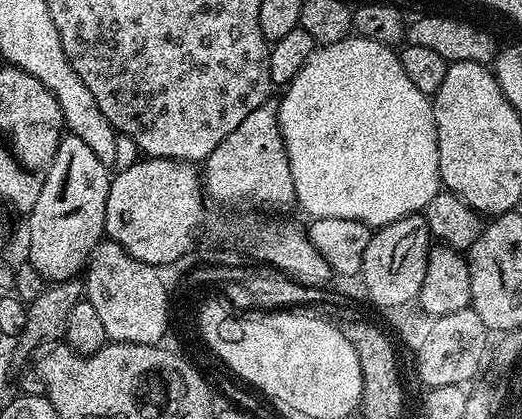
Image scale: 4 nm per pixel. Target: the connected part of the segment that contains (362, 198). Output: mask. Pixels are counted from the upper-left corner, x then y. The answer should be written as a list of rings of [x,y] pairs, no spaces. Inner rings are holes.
[[[356,36],[344,38],[335,44],[318,45],[307,60],[307,64],[303,64],[303,68],[299,68],[299,72],[290,80],[289,85],[284,87],[282,94],[285,95],[277,106],[277,119],[285,141],[287,160],[291,164],[291,180],[295,184],[293,197],[296,205],[298,207],[301,205],[302,212],[309,214],[310,219],[359,220],[364,226],[380,228],[400,218],[406,218],[408,214],[421,214],[426,204],[442,189],[439,172],[439,140],[435,128],[433,103],[430,95],[419,92],[419,88],[411,84],[411,79],[407,77],[398,51],[394,47]]]

